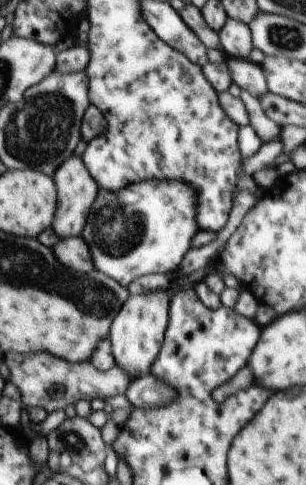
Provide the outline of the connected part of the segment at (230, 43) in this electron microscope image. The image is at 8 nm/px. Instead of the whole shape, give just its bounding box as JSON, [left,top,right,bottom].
[218,17,254,60]

